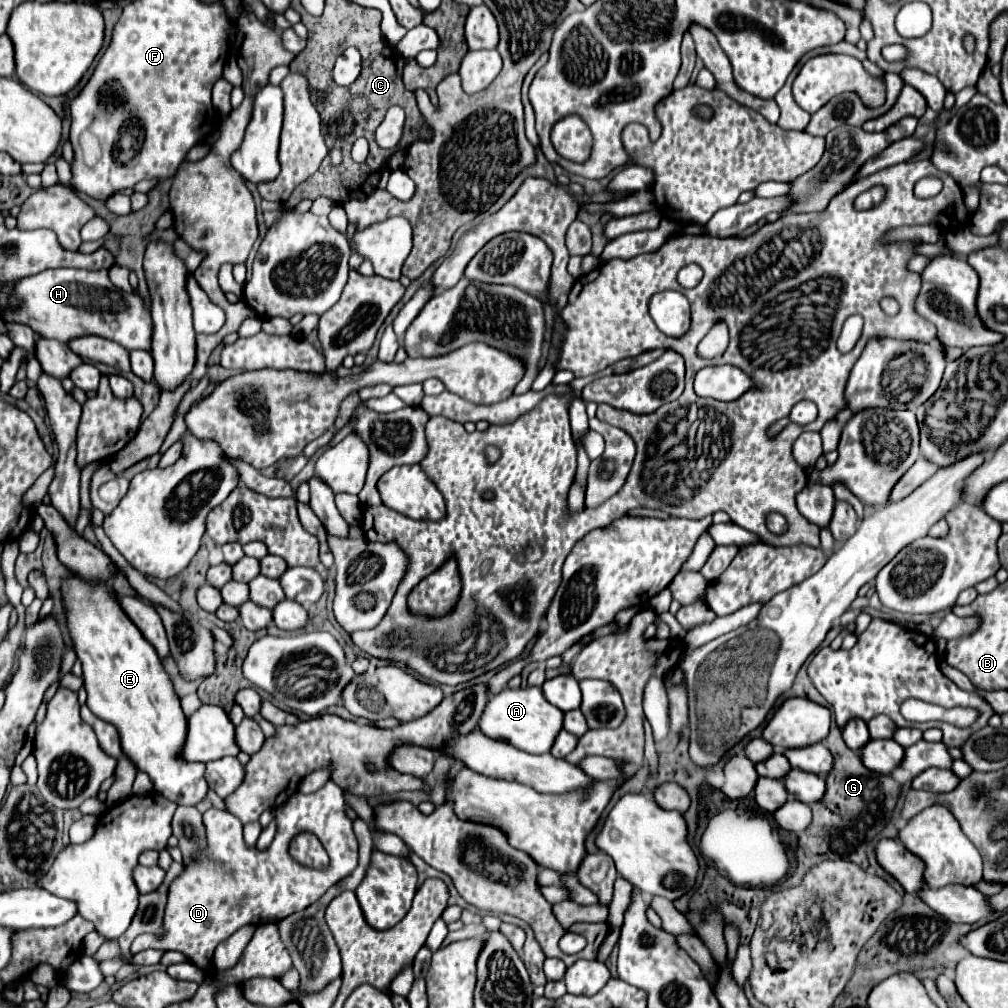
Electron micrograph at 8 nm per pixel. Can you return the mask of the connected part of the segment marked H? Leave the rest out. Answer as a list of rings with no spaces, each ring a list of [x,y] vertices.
[[[47,269],[35,277],[19,281],[15,287],[15,295],[25,303],[15,311],[3,313],[1,317],[5,321],[29,325],[39,337],[69,343],[77,337],[97,335],[123,345],[127,351],[151,349],[153,321],[143,297],[137,289],[133,293],[125,293],[123,289],[115,287],[109,281],[105,269]]]

